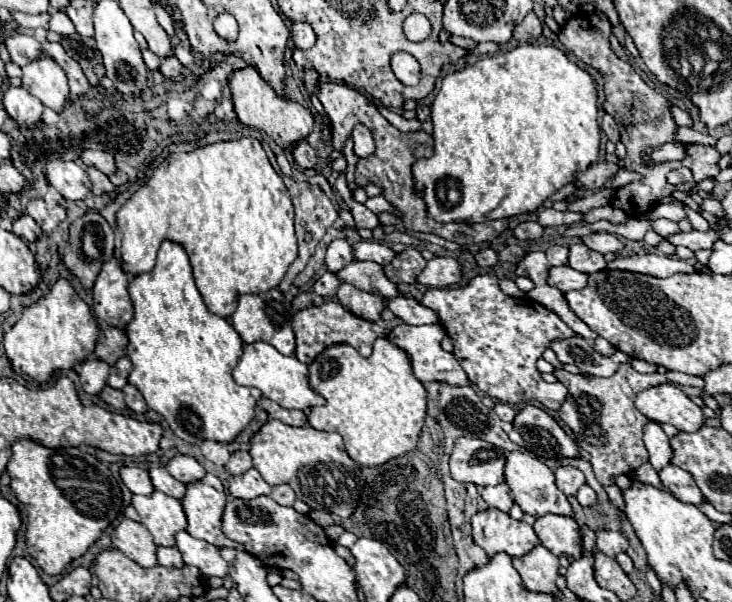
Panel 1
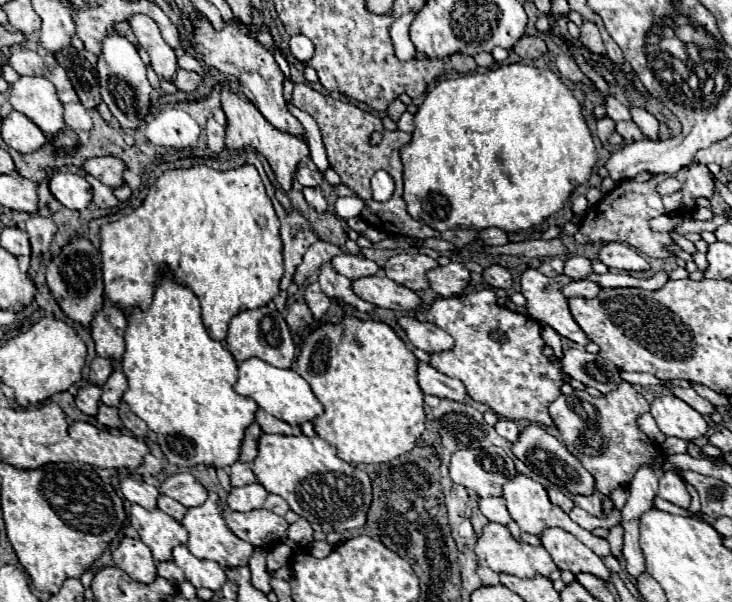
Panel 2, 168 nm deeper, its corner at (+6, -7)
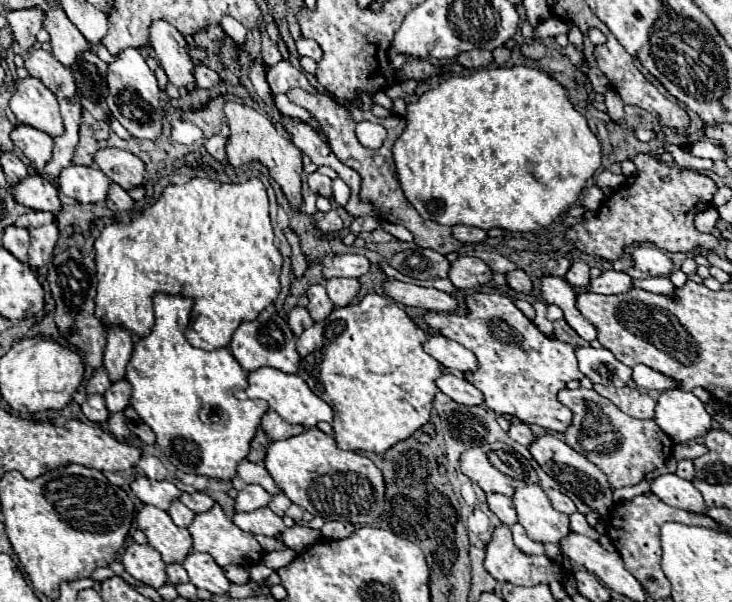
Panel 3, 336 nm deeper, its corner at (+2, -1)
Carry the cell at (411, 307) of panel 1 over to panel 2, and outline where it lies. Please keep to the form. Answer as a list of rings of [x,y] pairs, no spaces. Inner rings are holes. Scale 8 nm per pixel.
[[[400,318],[400,326],[406,330],[410,342],[428,354],[440,354],[454,348],[452,336],[448,336],[434,324],[424,324],[416,318]]]

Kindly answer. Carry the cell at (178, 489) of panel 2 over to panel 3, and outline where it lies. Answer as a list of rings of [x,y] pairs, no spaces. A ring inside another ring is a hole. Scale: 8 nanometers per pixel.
[[[182,492],[180,494],[180,502],[186,504],[196,514],[210,510],[212,504],[214,504],[214,500],[206,492],[190,492],[190,494],[188,492]]]

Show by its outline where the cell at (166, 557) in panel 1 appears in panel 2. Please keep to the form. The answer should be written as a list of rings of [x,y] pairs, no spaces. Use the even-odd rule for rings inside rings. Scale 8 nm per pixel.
[[[158,562],[158,576],[166,578],[174,586],[180,586],[186,580],[184,572],[174,562]]]

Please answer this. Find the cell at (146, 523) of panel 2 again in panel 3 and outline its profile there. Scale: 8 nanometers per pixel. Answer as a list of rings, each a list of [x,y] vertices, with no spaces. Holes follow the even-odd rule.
[[[144,504],[136,516],[136,524],[146,534],[148,544],[162,554],[162,560],[166,564],[182,562],[192,550],[190,532],[176,526],[166,510]]]

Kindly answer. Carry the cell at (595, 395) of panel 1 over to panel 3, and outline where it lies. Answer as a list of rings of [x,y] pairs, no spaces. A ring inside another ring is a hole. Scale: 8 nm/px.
[[[564,388],[560,390],[558,400],[574,414],[572,424],[564,432],[566,444],[586,456],[590,462],[594,462],[606,474],[612,488],[638,484],[644,474],[660,468],[674,452],[674,442],[652,420],[638,420],[624,414],[618,406],[600,396],[596,390]]]

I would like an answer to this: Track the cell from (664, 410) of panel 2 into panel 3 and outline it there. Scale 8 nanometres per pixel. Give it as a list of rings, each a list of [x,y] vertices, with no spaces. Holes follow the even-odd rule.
[[[664,390],[656,404],[656,424],[676,444],[704,436],[712,428],[712,416],[704,404],[684,390]]]

